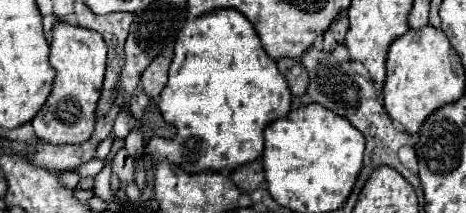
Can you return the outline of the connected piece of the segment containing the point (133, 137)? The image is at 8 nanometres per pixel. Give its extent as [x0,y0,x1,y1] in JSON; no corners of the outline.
[125,124,145,158]

